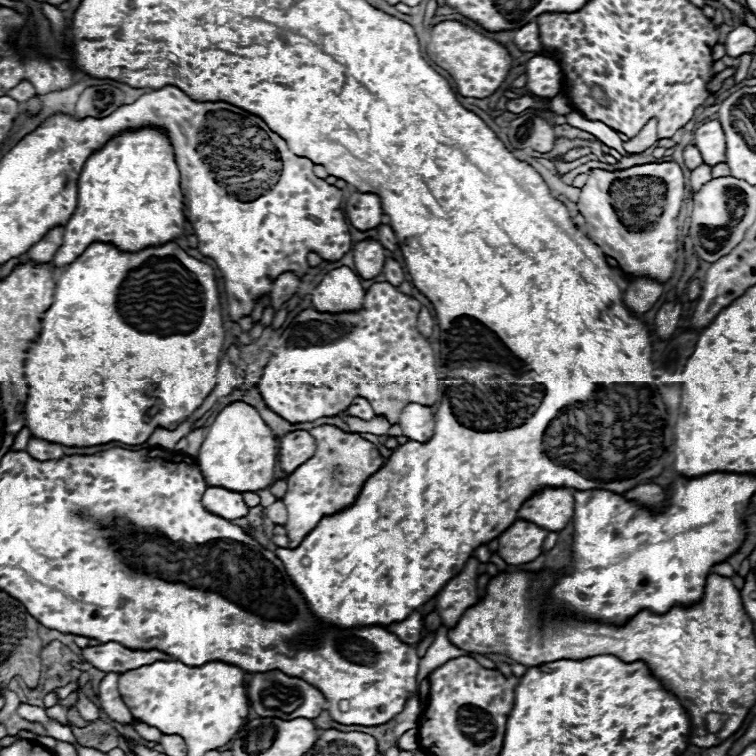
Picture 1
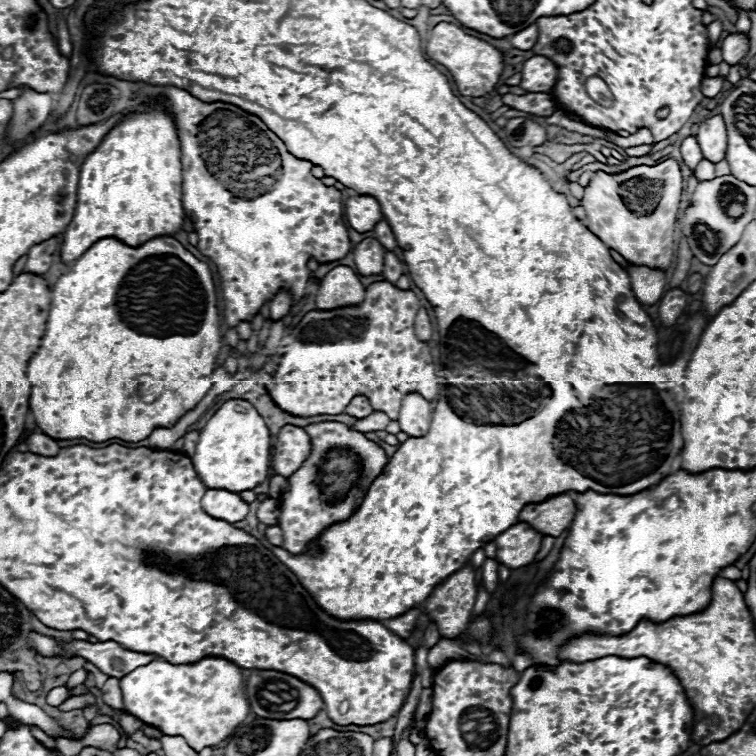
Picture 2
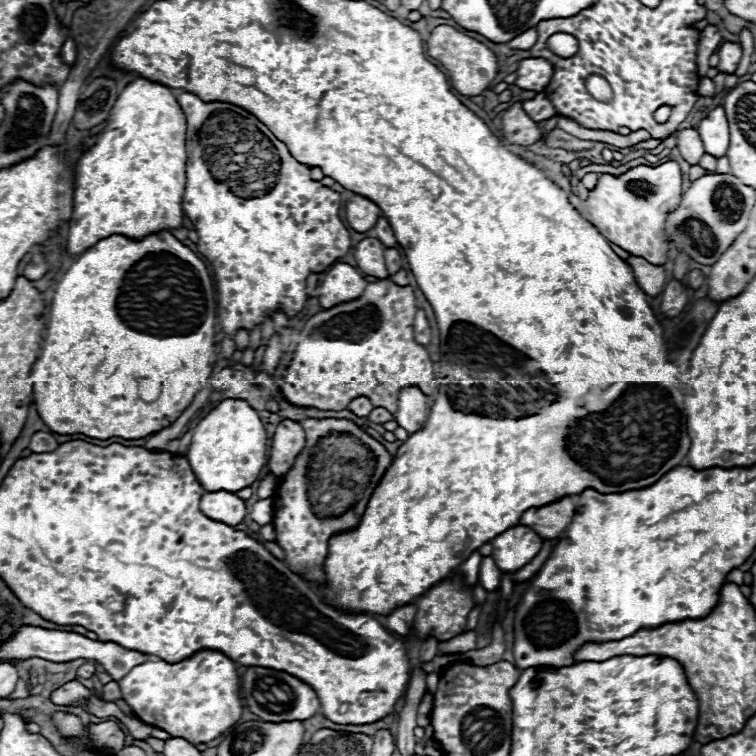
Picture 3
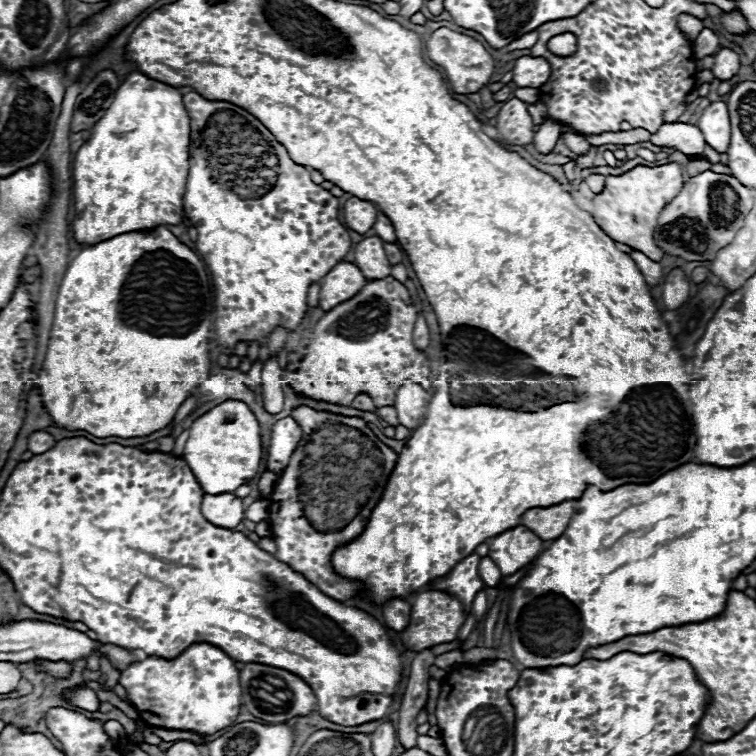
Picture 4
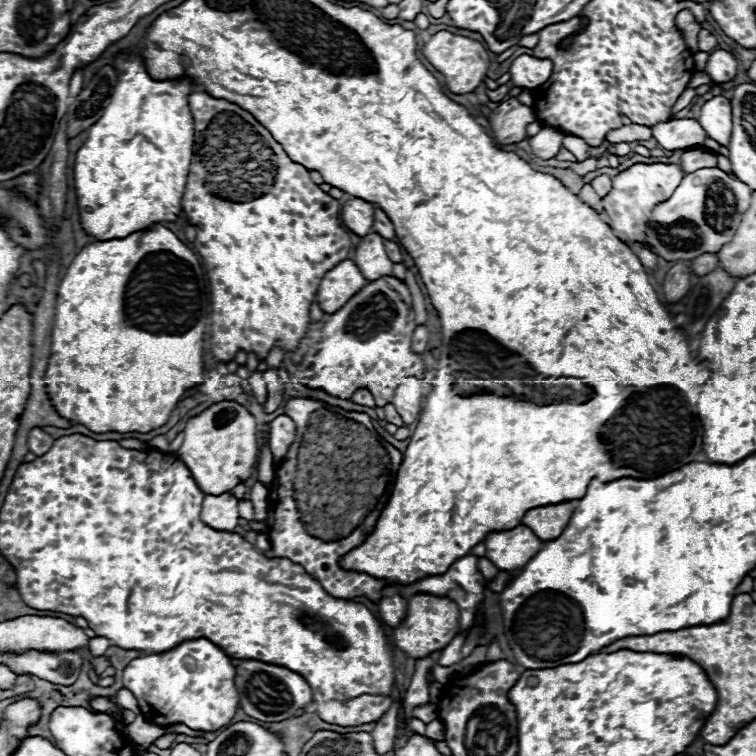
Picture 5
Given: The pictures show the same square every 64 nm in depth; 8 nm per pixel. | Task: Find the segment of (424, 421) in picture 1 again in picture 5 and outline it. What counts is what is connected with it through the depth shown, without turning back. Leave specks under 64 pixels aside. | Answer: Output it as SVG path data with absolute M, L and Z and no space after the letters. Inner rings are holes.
M414 378L402 380L394 390L392 404L396 406L404 424L412 424L422 410L422 384L420 384L420 380L414 380Z

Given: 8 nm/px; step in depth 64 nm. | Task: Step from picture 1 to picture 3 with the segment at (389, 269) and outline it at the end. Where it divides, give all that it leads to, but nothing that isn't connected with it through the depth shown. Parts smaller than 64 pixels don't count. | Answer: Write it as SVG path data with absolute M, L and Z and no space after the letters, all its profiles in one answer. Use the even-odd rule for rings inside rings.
M386 248L384 258L386 258L386 268L388 268L390 276L402 268L402 256L400 256L400 252L396 248Z

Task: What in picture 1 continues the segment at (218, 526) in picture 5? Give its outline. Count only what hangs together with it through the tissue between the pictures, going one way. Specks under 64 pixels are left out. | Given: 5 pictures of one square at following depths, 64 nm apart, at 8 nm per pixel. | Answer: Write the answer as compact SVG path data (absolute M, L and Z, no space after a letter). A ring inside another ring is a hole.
M208 486L204 496L202 496L202 504L208 512L212 512L216 516L222 516L226 520L244 518L248 514L248 506L242 500L242 494L226 490L226 488Z

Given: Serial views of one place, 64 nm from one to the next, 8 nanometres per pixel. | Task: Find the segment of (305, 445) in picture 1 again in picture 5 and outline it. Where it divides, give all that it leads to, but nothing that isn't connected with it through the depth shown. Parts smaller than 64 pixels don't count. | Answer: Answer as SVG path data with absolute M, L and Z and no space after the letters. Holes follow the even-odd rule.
M284 414L276 416L270 424L270 450L272 450L276 464L286 456L286 452L294 440L296 440L294 420L290 416L284 416Z

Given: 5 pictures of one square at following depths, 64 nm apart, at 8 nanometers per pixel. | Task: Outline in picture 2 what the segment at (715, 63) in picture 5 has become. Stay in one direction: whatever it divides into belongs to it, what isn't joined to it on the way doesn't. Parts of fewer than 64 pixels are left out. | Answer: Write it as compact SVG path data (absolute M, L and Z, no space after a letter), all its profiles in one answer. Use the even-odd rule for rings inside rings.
M730 34L722 40L720 48L722 48L722 60L726 64L734 66L744 58L744 54L748 52L750 46L748 46L748 40L742 34Z

